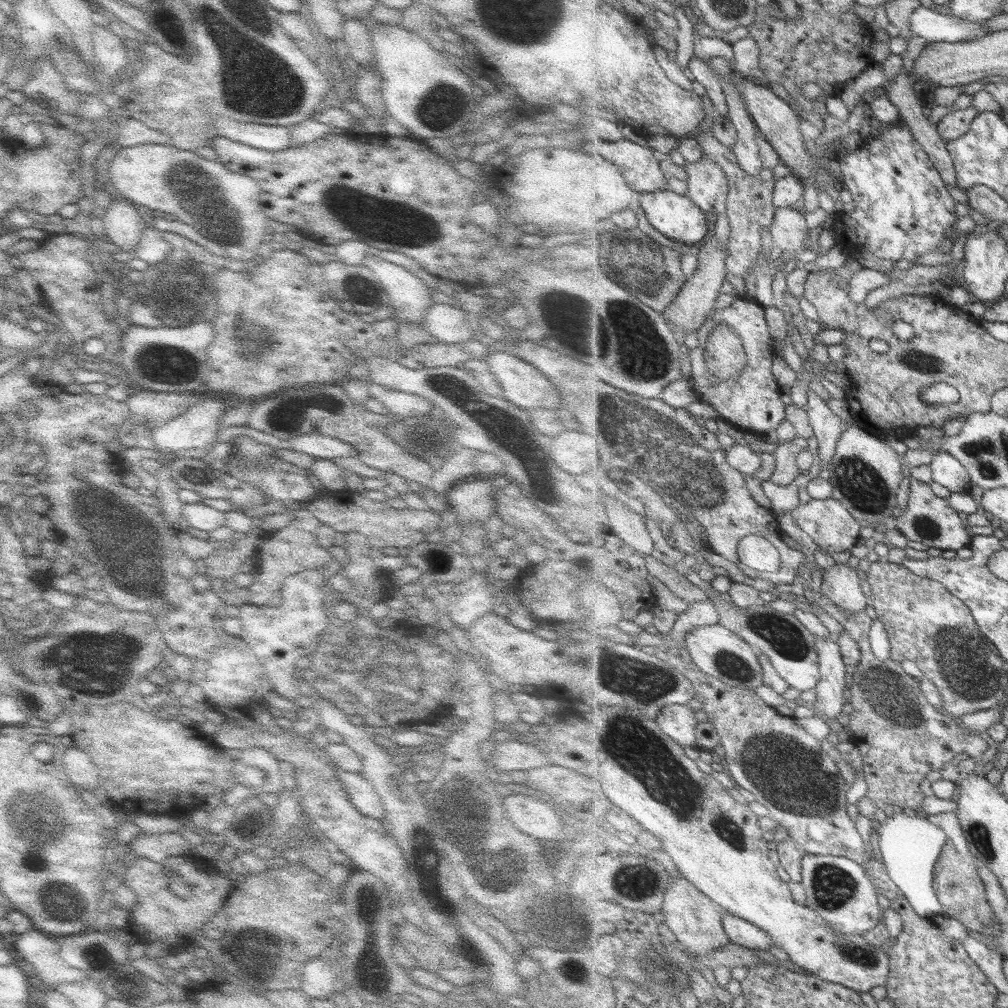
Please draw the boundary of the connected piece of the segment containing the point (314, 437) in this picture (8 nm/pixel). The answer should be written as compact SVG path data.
M318 432L290 438L289 442L292 449L317 458L332 459L334 461L335 458L342 456L358 456L358 450L354 446L342 442L338 438L325 436Z

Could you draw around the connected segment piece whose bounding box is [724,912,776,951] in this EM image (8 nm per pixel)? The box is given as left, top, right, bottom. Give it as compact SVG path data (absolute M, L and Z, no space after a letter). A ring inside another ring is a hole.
M727 913L724 916L724 925L731 940L740 943L742 946L751 948L752 950L770 950L772 946L776 946L774 939L766 930L755 926L752 922L748 922Z

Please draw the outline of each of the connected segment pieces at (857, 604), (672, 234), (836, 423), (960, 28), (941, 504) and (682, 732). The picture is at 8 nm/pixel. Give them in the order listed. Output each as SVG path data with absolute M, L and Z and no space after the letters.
M839 563L825 570L823 593L852 615L861 614L866 611L866 606L871 606L862 588L860 572L848 563Z
M666 190L662 192L650 192L639 194L637 199L643 205L646 218L660 230L664 236L672 238L685 245L702 245L708 240L710 228L706 214L684 194Z
M809 389L808 393L810 403L806 409L819 442L819 458L822 461L822 467L829 468L836 456L840 437L849 428L848 422L836 416L828 406L828 401L824 401L814 390Z
M923 5L912 16L912 31L915 36L922 36L930 43L950 42L965 43L979 39L991 32L986 22L976 23L960 18L953 10L941 14Z
M918 479L911 480L911 495L906 513L892 522L908 540L922 542L928 547L943 550L962 550L971 548L973 544L970 528L966 528L964 518L960 518L960 511L956 510L948 498L941 498L934 493L928 483Z
M688 705L666 706L658 715L658 720L666 734L672 735L682 746L697 747L698 722L696 712Z

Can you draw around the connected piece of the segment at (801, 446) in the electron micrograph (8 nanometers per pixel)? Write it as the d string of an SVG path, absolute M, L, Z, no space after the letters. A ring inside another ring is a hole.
M798 436L791 444L779 445L775 452L777 456L777 469L771 480L780 486L790 486L790 483L802 477L799 466L800 453L808 448L808 440Z

